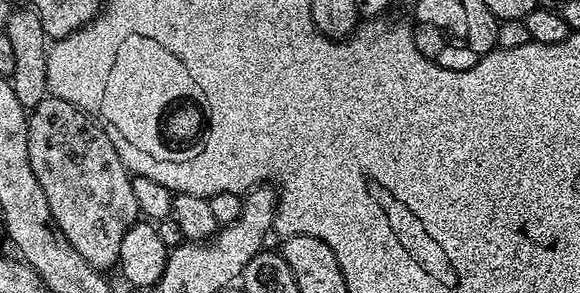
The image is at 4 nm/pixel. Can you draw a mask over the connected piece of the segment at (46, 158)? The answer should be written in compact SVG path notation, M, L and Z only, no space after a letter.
M49 97L31 108L26 146L30 148L30 169L34 169L38 185L42 185L42 193L46 193L46 201L50 201L50 213L54 213L54 221L58 221L58 229L66 233L66 241L70 241L96 271L111 272L120 262L122 239L141 218L141 213L134 197L133 176L122 157L118 157L118 149L114 149L110 137L106 137L97 120L70 101Z

